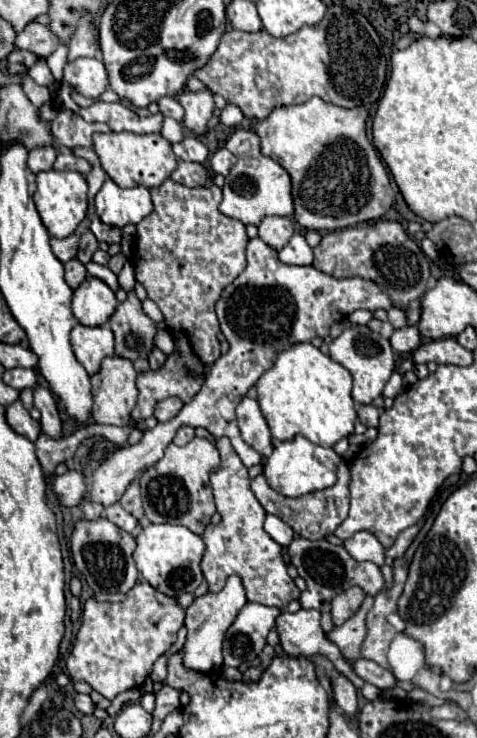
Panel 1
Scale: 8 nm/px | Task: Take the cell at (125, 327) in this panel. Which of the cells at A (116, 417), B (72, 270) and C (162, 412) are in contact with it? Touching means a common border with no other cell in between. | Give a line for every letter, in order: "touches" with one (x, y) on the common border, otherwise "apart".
A: touches (123, 357)
B: apart
C: apart

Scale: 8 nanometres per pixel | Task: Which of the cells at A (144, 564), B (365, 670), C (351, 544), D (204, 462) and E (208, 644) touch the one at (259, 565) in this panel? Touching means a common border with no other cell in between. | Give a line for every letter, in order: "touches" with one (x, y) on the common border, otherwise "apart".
A: touches (201, 558)
B: apart
C: apart
D: touches (209, 475)
E: touches (225, 583)

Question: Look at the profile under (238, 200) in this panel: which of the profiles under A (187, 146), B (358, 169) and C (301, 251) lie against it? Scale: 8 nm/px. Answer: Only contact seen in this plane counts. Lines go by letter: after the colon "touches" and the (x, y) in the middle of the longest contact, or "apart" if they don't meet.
A: apart
B: touches (280, 165)
C: apart

